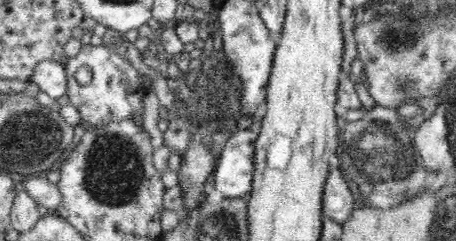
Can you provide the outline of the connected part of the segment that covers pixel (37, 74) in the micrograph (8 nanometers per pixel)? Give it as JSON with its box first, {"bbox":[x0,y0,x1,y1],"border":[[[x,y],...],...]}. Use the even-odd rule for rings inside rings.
{"bbox":[27,60,68,100],"border":[[[44,60],[38,63],[27,83],[35,83],[40,91],[44,91],[55,100],[66,95],[68,80],[66,68],[60,61]]]}

